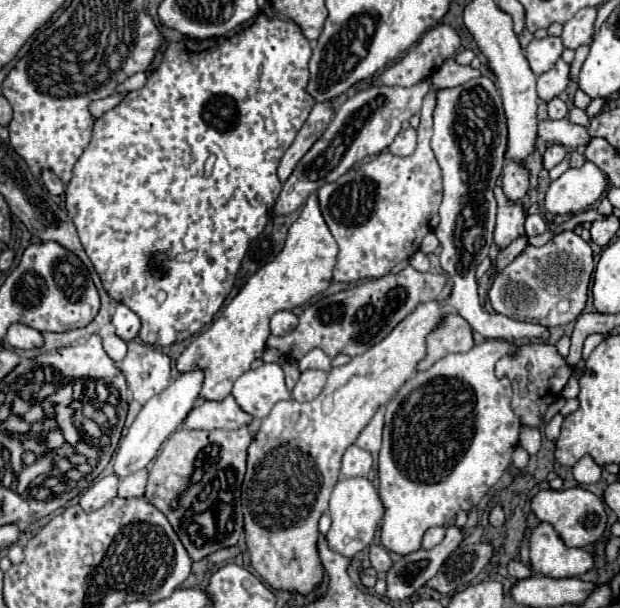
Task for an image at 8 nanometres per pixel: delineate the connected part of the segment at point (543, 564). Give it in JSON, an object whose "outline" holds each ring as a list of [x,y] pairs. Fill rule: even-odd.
{"outline":[[[538,523],[530,535],[532,571],[546,577],[576,577],[592,569],[594,559],[584,549],[570,549],[550,523]]]}

